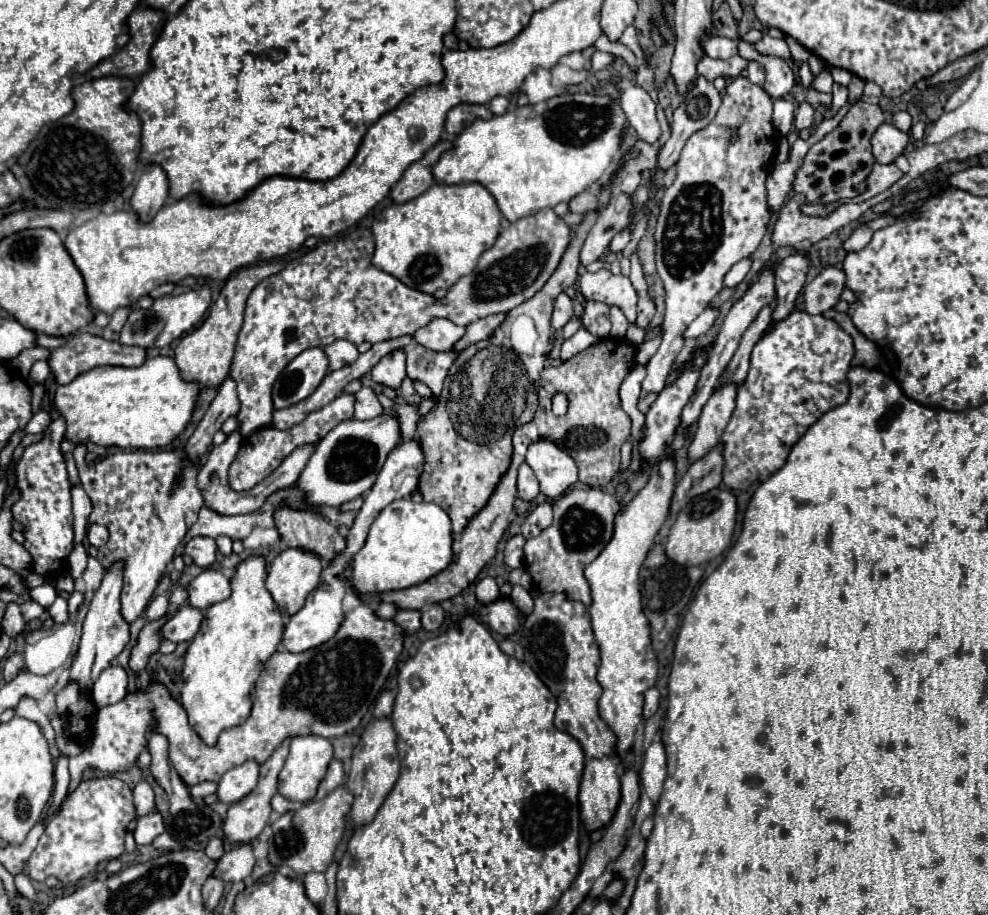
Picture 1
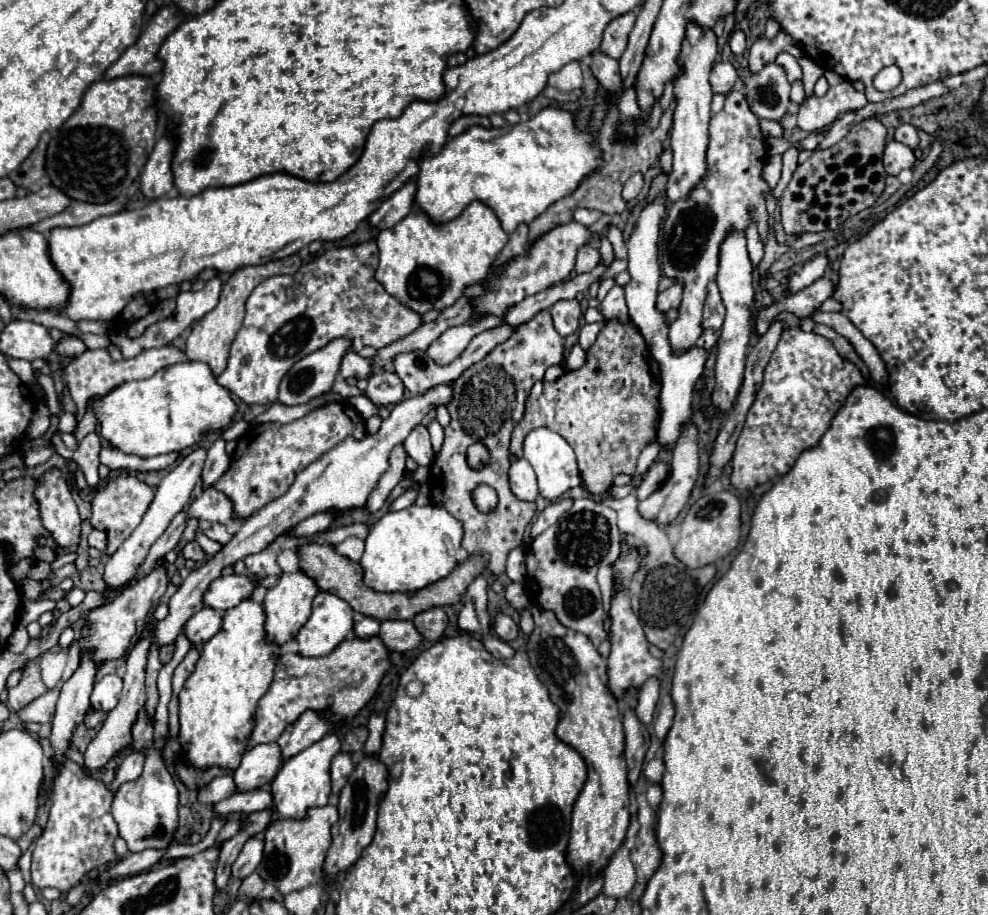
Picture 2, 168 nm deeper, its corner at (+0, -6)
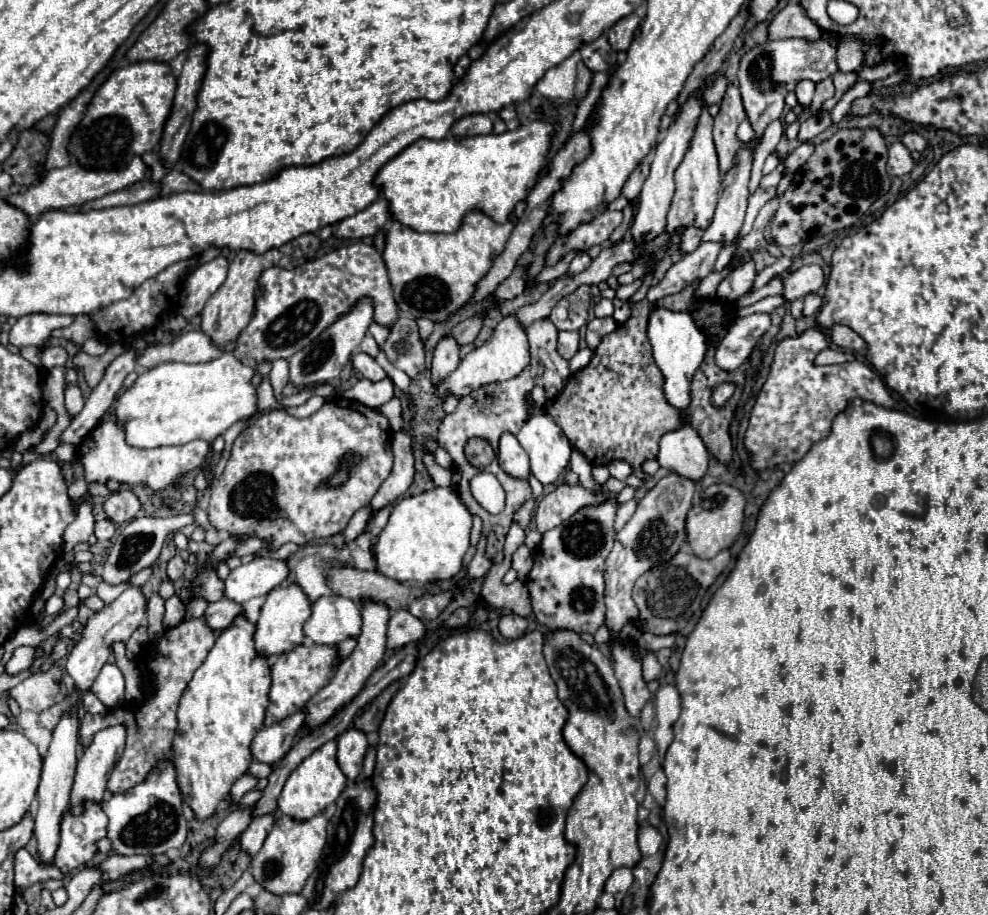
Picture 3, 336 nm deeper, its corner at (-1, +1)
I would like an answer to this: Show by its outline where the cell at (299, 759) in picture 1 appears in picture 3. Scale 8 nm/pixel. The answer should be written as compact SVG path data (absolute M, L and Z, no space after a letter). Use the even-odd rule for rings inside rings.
M336 740L326 742L320 750L316 750L314 754L310 754L286 780L276 804L278 810L284 812L286 816L294 818L294 820L310 820L316 814L322 814L330 804L334 804L338 800L338 796L342 794L342 790L346 788L348 778L342 774L338 762L336 762Z

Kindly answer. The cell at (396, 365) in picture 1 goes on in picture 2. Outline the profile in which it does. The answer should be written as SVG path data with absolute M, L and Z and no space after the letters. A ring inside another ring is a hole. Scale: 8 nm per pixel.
M383 369L383 373L373 373L365 389L365 395L381 407L399 403L403 399L403 393L405 393L403 381L399 381L399 375L393 369Z

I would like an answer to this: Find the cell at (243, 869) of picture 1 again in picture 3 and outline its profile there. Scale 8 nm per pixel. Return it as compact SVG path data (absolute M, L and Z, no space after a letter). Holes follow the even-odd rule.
M270 812L270 814L264 814L264 816L252 818L250 826L240 834L240 844L242 844L242 848L244 848L250 856L254 856L254 854L260 850L260 846L264 844L264 838L266 838L268 832L272 830L272 826L274 826L274 814L272 814L272 812Z

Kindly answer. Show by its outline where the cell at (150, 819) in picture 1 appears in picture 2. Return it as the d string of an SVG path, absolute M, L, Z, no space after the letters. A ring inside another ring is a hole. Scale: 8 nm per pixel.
M183 633L177 637L175 641L175 655L173 659L163 665L163 669L159 671L159 679L157 679L157 687L159 687L159 705L155 711L155 743L153 747L145 753L145 769L141 773L141 777L137 781L129 781L123 783L113 799L113 819L119 825L119 835L127 841L127 847L131 853L139 853L143 849L161 849L167 847L173 841L173 833L177 827L177 787L173 783L171 773L167 771L163 757L161 757L161 749L163 749L163 737L167 735L167 705L171 699L171 677L175 667L181 663L181 659L185 657L185 653L189 651L191 643L187 641L187 637L183 637Z

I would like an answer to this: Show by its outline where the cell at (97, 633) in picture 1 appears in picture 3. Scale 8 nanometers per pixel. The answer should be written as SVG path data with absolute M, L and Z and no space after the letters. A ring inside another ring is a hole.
M70 708L70 712L62 716L62 720L58 722L52 734L52 744L44 758L42 776L38 784L38 812L36 812L34 836L38 840L38 858L44 866L52 866L54 854L60 844L60 822L70 802L72 780L76 774L76 752L78 752L78 718L76 718L76 710Z

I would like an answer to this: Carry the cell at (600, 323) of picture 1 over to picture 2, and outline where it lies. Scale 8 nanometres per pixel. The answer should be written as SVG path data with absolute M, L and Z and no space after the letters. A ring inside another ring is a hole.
M603 321L601 323L587 323L587 325L583 325L581 331L579 331L579 345L587 351L595 343L595 339L597 339L597 335L599 335L599 331L603 327L605 327Z

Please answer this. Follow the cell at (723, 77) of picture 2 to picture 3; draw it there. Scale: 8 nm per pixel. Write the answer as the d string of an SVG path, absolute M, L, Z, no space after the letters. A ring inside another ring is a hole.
M718 76L718 78L714 80L714 84L712 84L712 86L704 88L702 96L704 96L704 102L706 102L706 106L712 106L712 104L720 104L720 102L722 102L722 98L724 98L726 86L728 86L728 80L726 80L724 76Z

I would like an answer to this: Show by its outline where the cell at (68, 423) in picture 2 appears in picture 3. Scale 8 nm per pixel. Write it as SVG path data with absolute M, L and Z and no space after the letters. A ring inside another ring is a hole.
M78 382L74 384L68 384L66 388L66 410L70 416L76 416L84 406L84 398L82 398L82 392L78 388Z

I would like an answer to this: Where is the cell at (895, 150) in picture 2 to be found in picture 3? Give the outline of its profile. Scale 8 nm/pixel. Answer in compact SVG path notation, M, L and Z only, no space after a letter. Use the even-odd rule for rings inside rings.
M896 142L890 146L890 158L888 158L888 174L890 176L906 176L910 174L914 166L914 160L910 158L908 148L902 142Z

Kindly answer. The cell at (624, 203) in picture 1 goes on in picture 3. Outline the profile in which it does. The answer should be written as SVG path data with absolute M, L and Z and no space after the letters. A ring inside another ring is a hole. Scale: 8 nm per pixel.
M578 252L576 256L574 256L574 260L570 262L570 268L568 268L568 278L572 278L572 276L576 276L576 274L580 274L580 272L584 272L588 266L590 266L590 256L586 254L586 252Z

